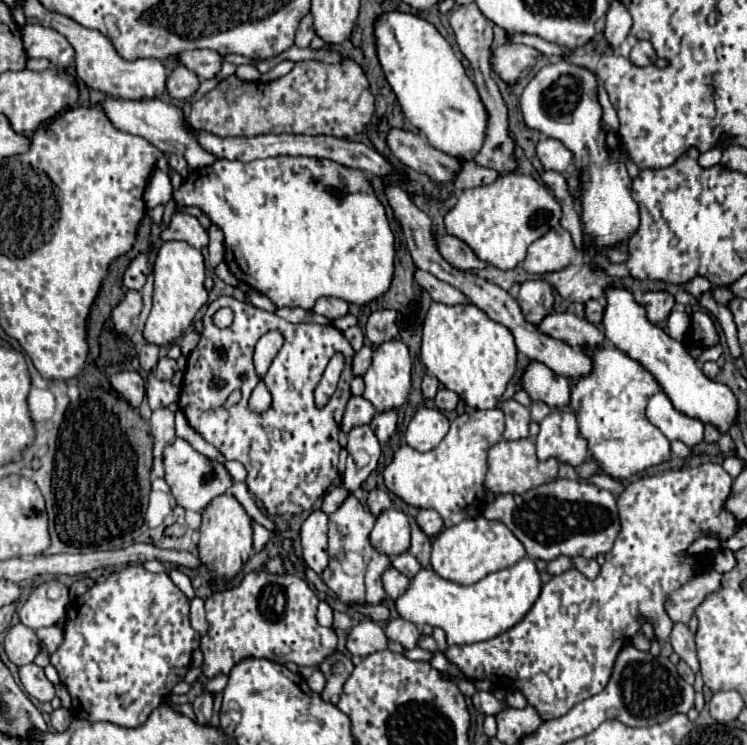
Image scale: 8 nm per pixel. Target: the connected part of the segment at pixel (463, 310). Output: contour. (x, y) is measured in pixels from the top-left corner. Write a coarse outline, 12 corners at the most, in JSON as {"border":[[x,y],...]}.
{"border":[[433,302],[421,362],[467,406],[495,408],[511,332],[475,304]]}

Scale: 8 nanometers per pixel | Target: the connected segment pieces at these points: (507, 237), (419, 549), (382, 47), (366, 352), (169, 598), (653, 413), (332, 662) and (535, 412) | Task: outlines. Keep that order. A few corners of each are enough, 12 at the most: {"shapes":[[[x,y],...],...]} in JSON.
{"shapes":[[[533,176],[465,190],[447,234],[499,270],[557,224]],[[411,518],[411,548],[423,566],[429,564],[431,538]],[[383,12],[381,68],[405,118],[475,158],[487,112],[431,22]],[[363,346],[353,358],[353,376],[363,376],[371,364],[369,346]],[[127,566],[51,654],[71,714],[141,726],[199,632],[163,574]],[[665,392],[651,396],[647,418],[669,438],[695,446],[703,422],[679,412]],[[345,652],[329,656],[319,670],[327,676],[321,698],[337,704],[341,688],[353,672]],[[533,402],[531,420],[537,424],[551,412],[545,402]]]}

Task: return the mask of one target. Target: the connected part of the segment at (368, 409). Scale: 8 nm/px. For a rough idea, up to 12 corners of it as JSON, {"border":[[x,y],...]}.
{"border":[[349,398],[341,430],[369,424],[375,406],[365,398]]}

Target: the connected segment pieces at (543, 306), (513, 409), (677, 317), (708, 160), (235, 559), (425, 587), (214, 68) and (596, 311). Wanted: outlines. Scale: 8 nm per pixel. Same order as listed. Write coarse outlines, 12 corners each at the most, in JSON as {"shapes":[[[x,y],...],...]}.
{"shapes":[[[547,280],[521,284],[517,302],[537,324],[553,308]],[[503,400],[505,440],[529,436],[529,410],[517,400]],[[675,308],[667,318],[667,332],[673,340],[687,334],[689,314]],[[711,148],[699,156],[701,168],[717,166],[723,150]],[[231,494],[201,520],[199,558],[227,582],[253,550],[251,516]],[[531,558],[475,584],[421,568],[395,600],[401,618],[449,644],[491,640],[529,612]],[[213,50],[177,54],[181,66],[199,78],[221,70],[221,56]],[[599,300],[585,302],[585,318],[595,324],[603,320]]]}

